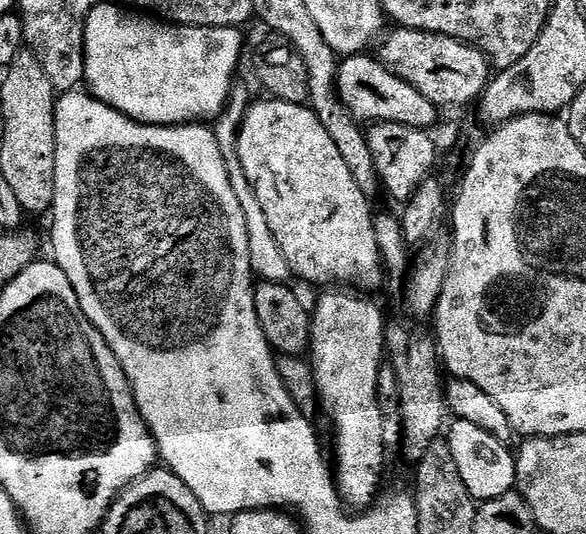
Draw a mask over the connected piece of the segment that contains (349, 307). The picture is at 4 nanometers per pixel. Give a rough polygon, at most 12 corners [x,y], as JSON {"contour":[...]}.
{"contour":[[349,289],[311,311],[307,355],[333,422],[337,493],[379,494],[387,316]]}

